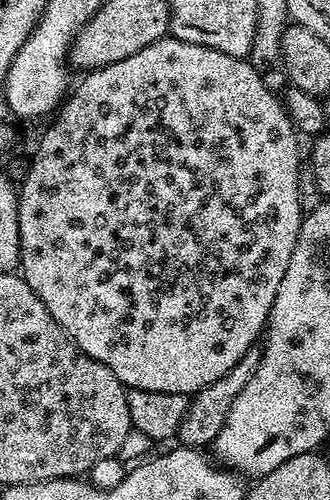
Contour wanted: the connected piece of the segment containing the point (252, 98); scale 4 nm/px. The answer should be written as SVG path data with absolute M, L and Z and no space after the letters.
M163 38L152 42L152 46L144 46L144 50L140 50L120 62L112 62L103 68L87 71L83 76L86 77L79 82L78 89L75 92L73 89L65 97L61 107L57 109L56 115L53 117L54 125L43 134L42 141L39 142L38 149L35 150L34 157L30 160L30 169L27 170L26 177L22 180L22 188L20 184L17 189L20 275L26 279L28 286L32 286L32 290L40 298L40 302L44 302L44 306L48 306L48 314L52 314L52 318L56 318L56 322L70 337L71 342L86 356L108 366L108 370L112 370L112 374L116 374L116 378L125 384L127 389L139 388L149 392L184 392L187 394L199 392L212 386L212 382L224 378L228 374L228 370L232 370L232 366L236 366L236 362L240 362L240 358L244 358L244 354L248 354L248 350L259 343L269 321L272 302L276 298L276 290L280 290L280 281L284 279L284 272L288 270L288 258L292 258L292 250L296 246L296 238L304 215L303 203L298 196L299 133L290 117L287 116L283 101L262 85L260 74L256 74L256 70L252 70L249 59L229 56L220 50L212 50L192 42Z

